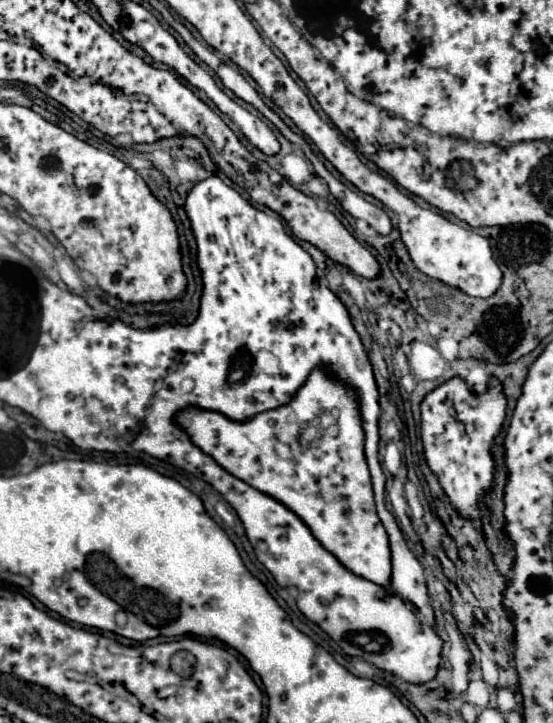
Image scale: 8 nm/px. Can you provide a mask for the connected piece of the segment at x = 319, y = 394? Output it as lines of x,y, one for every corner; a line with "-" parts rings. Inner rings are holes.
319,366
311,370
289,404
259,412
245,422
195,406
179,410
173,420
199,450
211,456
231,476
275,498
297,514
319,544
347,570
387,588
391,582
391,548
389,536
375,512
355,388
-
277,442
291,446
291,460
277,456

